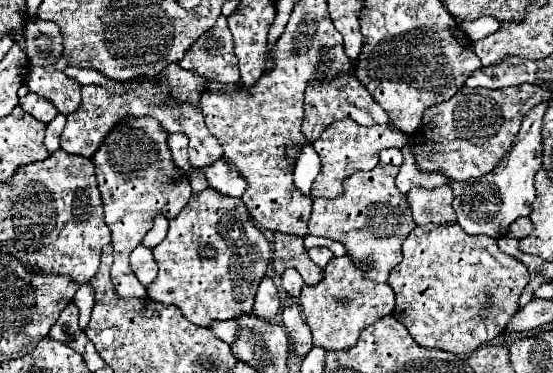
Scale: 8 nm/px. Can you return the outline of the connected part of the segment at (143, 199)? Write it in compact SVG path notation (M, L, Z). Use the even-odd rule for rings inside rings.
M127 118L127 122L115 126L105 136L105 142L91 158L95 164L95 176L105 208L105 222L113 238L111 244L115 262L111 268L111 280L119 298L147 296L145 286L135 278L129 266L129 254L141 244L141 240L153 226L155 216L163 214L169 220L175 218L191 196L189 176L175 166L167 146L167 138L169 134L155 118Z

